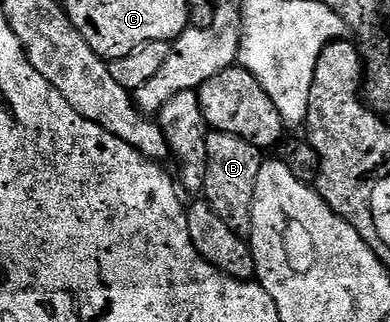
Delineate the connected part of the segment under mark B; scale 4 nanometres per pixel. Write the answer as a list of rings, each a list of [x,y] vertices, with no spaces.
[[[211,130],[207,136],[207,175],[201,191],[202,197],[233,228],[233,232],[247,236],[251,233],[251,205],[261,165],[261,151],[252,142],[229,132]]]

